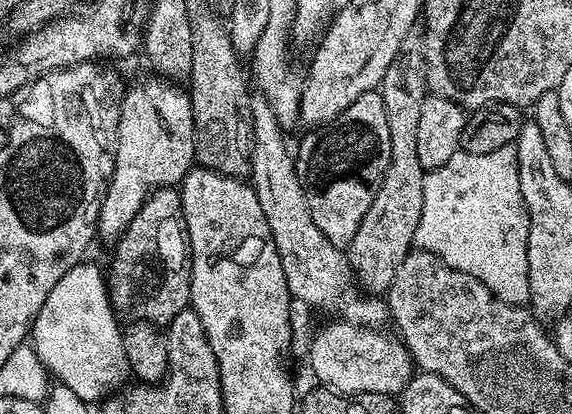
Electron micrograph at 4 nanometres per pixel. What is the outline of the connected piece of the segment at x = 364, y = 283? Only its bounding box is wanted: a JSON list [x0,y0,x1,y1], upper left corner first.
[347,59,427,295]

